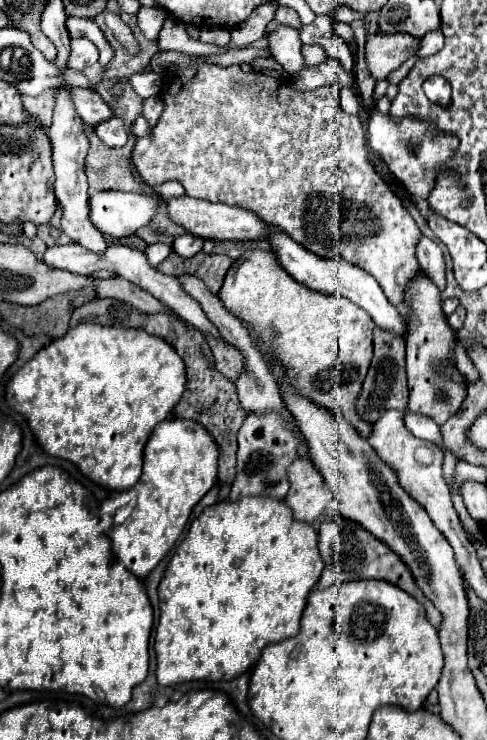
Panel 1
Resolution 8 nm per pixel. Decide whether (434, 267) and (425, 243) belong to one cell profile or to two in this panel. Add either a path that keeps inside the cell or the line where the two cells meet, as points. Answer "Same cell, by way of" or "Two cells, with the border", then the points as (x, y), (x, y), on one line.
Same cell, by way of (434, 255)

